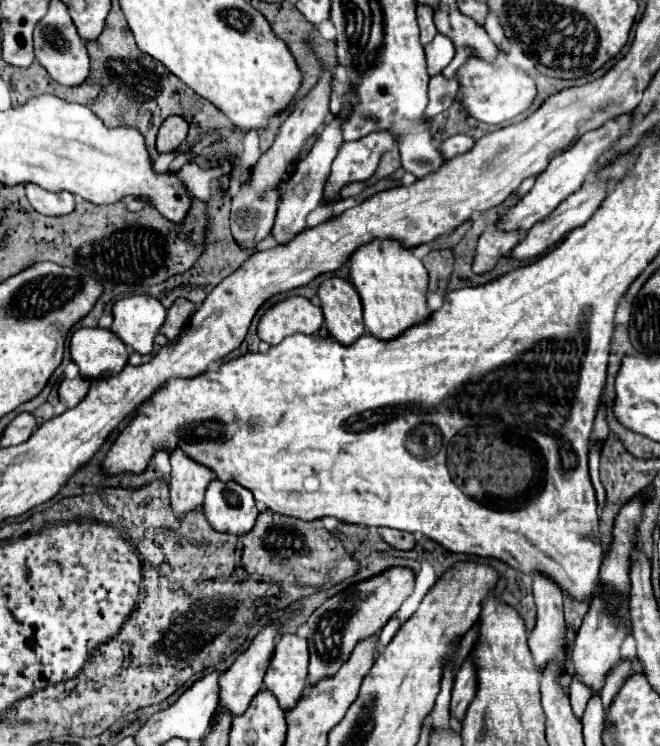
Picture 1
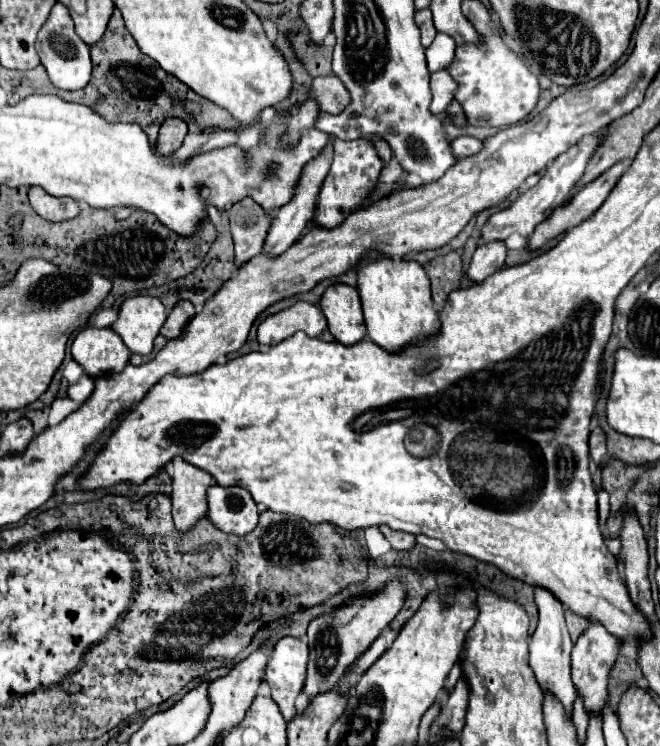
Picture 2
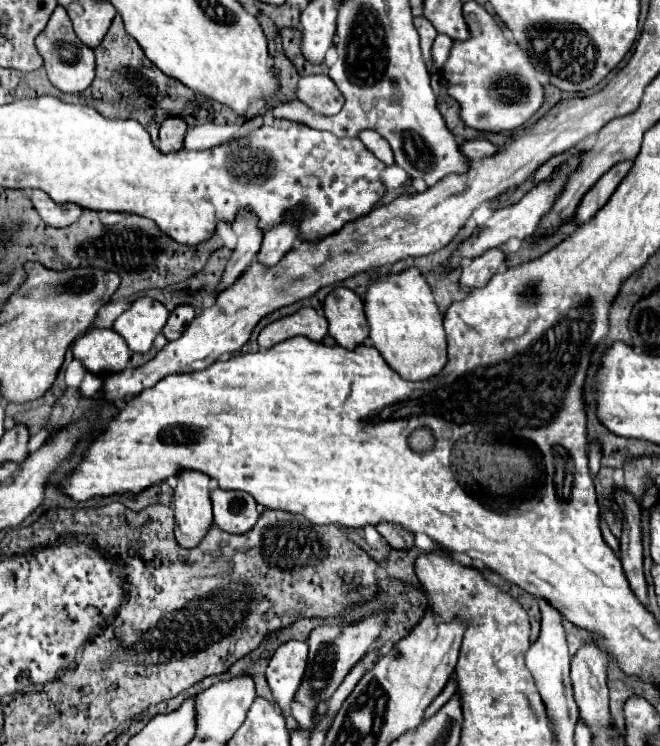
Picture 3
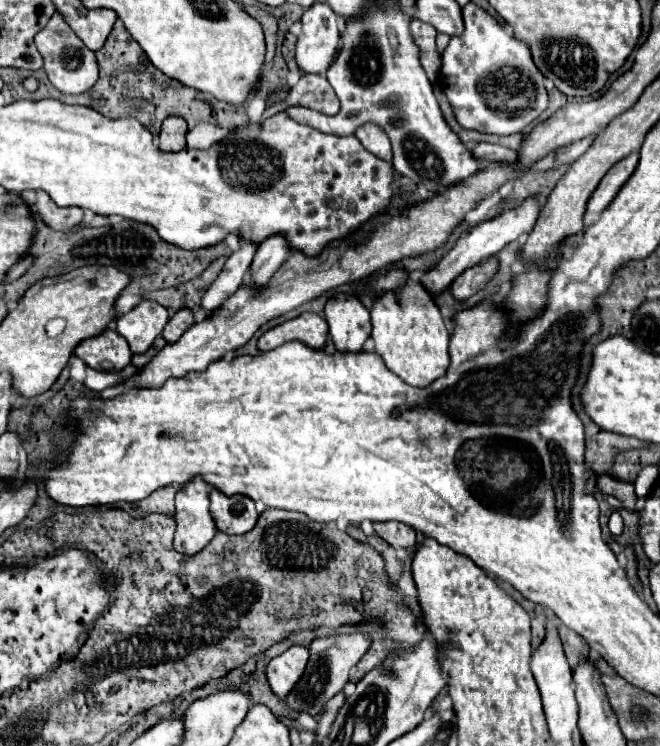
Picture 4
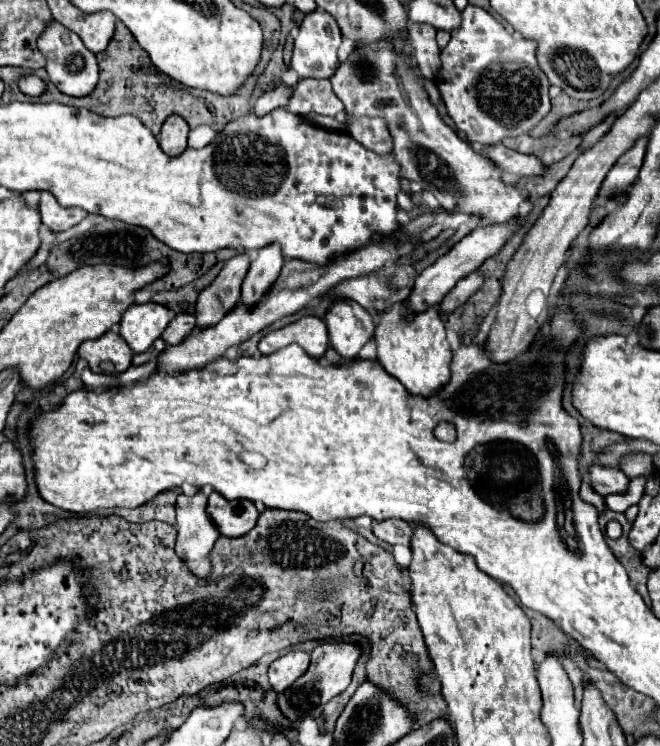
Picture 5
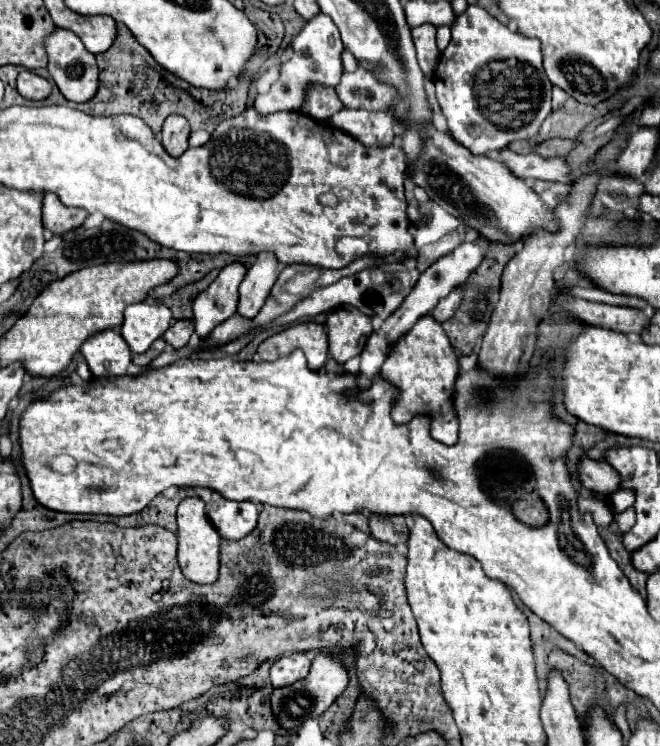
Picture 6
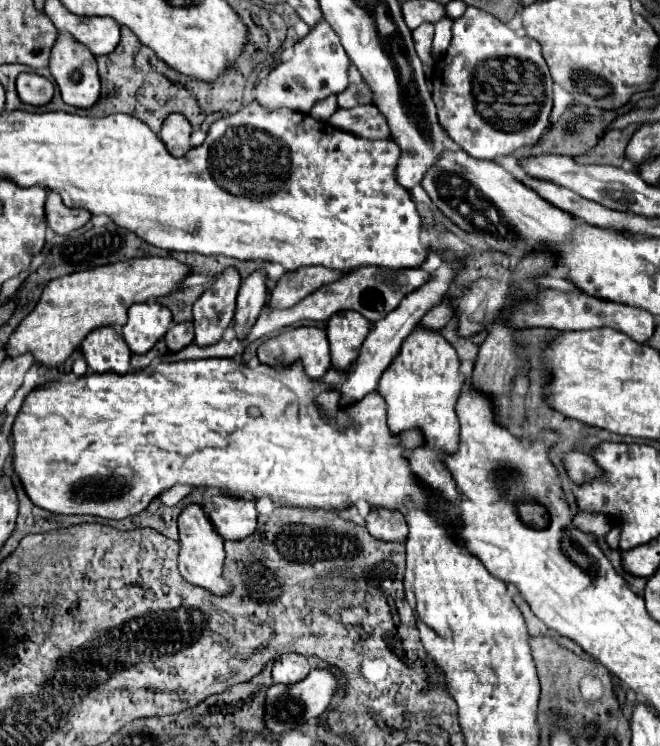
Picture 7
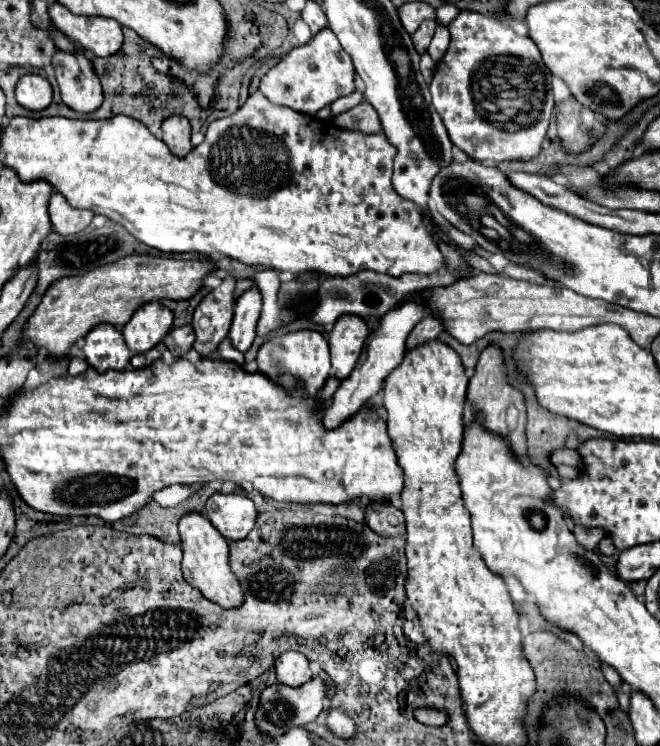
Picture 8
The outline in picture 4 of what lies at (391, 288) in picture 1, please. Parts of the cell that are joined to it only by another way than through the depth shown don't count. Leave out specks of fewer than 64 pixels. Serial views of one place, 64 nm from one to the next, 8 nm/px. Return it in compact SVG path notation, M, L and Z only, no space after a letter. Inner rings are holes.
M408 278L396 292L386 290L372 298L372 340L376 342L376 354L382 356L388 370L400 376L406 384L428 386L440 378L450 366L448 356L448 330L440 316L440 310L420 280Z

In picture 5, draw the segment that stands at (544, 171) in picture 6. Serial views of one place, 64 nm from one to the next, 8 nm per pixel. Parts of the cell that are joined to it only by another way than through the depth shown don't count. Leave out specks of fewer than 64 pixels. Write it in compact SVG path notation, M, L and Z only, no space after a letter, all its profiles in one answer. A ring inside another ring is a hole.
M492 144L492 148L482 148L482 152L502 170L502 172L512 172L512 174L522 174L522 176L534 176L542 174L544 164L540 162L538 156L532 154L520 154L516 150L510 150L502 144Z

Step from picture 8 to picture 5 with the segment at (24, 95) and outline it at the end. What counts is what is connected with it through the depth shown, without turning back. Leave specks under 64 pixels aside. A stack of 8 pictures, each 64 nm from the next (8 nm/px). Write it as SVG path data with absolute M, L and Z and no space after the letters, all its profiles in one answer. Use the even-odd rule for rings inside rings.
M34 74L22 76L18 84L20 84L20 90L22 90L26 96L40 96L40 94L46 90L44 82L42 82L38 76L34 76Z

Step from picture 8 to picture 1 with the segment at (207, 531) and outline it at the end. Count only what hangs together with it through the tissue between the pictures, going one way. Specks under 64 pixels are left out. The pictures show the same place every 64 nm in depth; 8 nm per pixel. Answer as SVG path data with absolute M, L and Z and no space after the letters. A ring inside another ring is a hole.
M182 448L170 452L172 464L172 478L170 478L170 496L172 496L172 510L176 516L200 508L204 502L204 492L214 472L204 468L204 464L196 464L192 458L184 456Z

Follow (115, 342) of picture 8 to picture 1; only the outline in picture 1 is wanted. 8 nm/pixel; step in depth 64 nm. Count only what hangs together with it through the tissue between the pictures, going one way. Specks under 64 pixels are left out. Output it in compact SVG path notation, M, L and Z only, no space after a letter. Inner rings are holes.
M80 328L70 338L72 362L88 380L104 374L120 374L130 350L116 334L104 328Z

